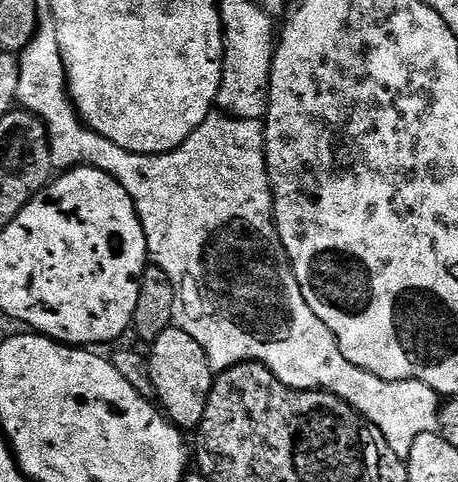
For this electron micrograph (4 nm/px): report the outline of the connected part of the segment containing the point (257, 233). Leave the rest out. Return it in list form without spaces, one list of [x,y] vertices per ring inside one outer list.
[[[36,36],[24,47],[24,51],[19,53],[18,59],[20,73],[18,74],[16,104],[25,112],[33,112],[46,126],[53,161],[64,160],[65,165],[63,167],[68,170],[74,168],[102,170],[113,176],[126,190],[126,194],[130,194],[138,218],[142,222],[142,230],[146,234],[151,263],[162,266],[166,270],[166,274],[170,274],[176,287],[178,311],[175,323],[182,330],[186,330],[186,334],[190,334],[190,338],[194,338],[194,342],[198,342],[198,346],[202,346],[202,350],[206,350],[206,358],[210,362],[213,373],[225,372],[227,368],[233,368],[236,364],[255,362],[266,365],[286,386],[298,390],[319,388],[321,392],[334,394],[338,398],[342,398],[354,410],[358,410],[358,414],[372,423],[378,430],[382,430],[386,442],[390,442],[390,450],[394,450],[394,454],[405,458],[410,454],[410,446],[414,446],[414,438],[439,429],[442,400],[435,390],[420,380],[383,380],[358,366],[354,366],[354,362],[350,362],[344,351],[340,349],[340,343],[334,338],[334,334],[326,326],[326,322],[322,322],[322,318],[318,318],[318,314],[314,314],[314,310],[310,310],[310,306],[306,306],[306,298],[302,298],[302,286],[298,286],[298,278],[294,278],[292,263],[289,262],[286,250],[282,246],[282,238],[276,229],[276,218],[272,214],[272,183],[268,180],[268,163],[264,157],[264,124],[260,120],[240,120],[237,116],[230,116],[219,110],[213,110],[206,118],[206,122],[202,122],[202,126],[198,126],[198,130],[194,130],[194,134],[190,134],[190,138],[186,138],[186,142],[182,142],[182,146],[178,146],[176,151],[163,152],[157,156],[134,154],[130,150],[122,150],[122,146],[114,146],[114,142],[102,138],[102,134],[98,134],[82,123],[80,113],[77,112],[75,104],[72,103],[72,97],[68,94],[68,75],[64,69],[64,55],[60,49],[60,40],[52,40],[52,36]]]

